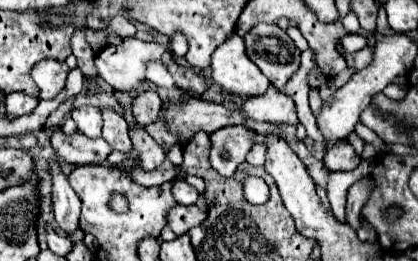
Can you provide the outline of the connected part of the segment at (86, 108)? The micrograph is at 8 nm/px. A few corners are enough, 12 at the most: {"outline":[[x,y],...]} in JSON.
{"outline":[[92,105],[72,109],[78,131],[98,137],[102,131],[100,111]]}

